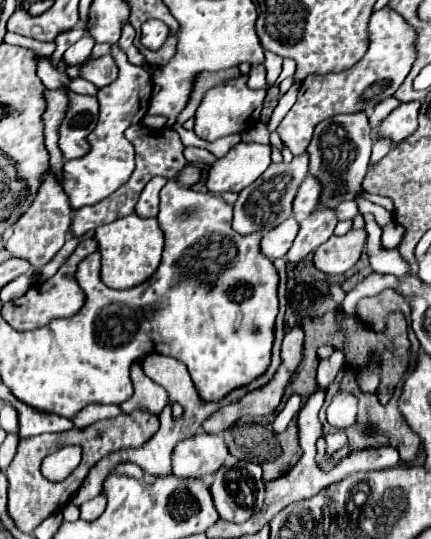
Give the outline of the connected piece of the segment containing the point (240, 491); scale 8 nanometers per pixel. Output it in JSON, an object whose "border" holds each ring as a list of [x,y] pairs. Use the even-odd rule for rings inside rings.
{"border":[[[238,460],[238,466],[222,466],[214,474],[212,498],[222,520],[246,522],[250,516],[262,510],[264,504],[264,482],[262,468],[256,462]]]}

